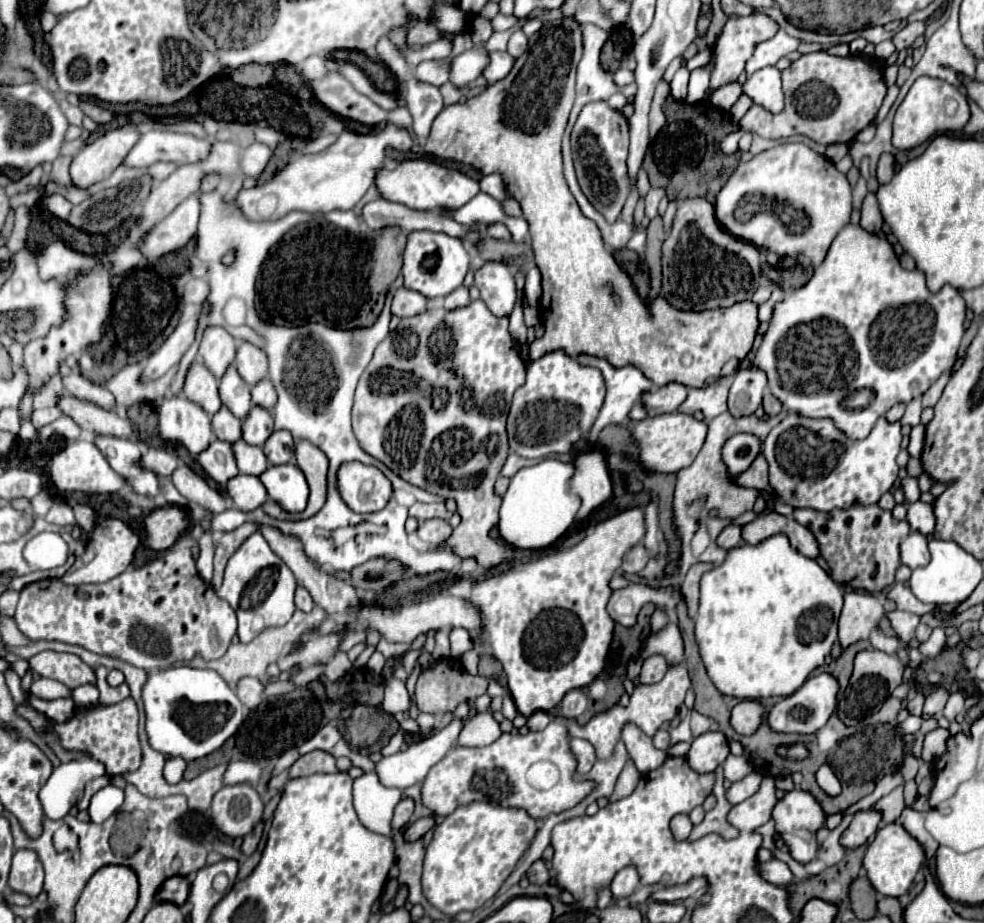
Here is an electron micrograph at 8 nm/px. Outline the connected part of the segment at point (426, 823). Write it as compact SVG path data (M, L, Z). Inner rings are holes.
M424 817L424 819L418 819L416 823L408 825L406 831L404 831L404 839L406 841L416 841L420 839L428 829L432 829L436 823L434 823L434 817Z

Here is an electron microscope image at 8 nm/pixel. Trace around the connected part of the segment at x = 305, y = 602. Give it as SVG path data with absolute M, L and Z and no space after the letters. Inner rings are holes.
M302 585L296 587L296 607L298 607L300 611L304 611L304 613L310 613L310 611L314 609L314 601L312 601L310 593L308 593Z

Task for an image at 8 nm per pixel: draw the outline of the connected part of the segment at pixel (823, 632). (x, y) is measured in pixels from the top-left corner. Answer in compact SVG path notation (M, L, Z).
M774 535L758 545L738 545L734 549L728 551L728 557L722 565L714 567L712 571L702 575L700 581L700 609L698 609L698 617L696 617L696 641L700 645L700 655L702 661L708 669L708 675L712 679L712 683L716 685L718 691L722 691L724 695L732 695L738 699L764 699L764 697L788 697L790 693L794 693L796 689L802 687L802 683L808 679L808 675L824 665L826 655L832 651L834 643L838 641L838 617L842 611L842 591L840 587L832 581L832 577L814 561L808 559L804 555L800 555L796 549L792 549L792 545L788 543L786 535Z

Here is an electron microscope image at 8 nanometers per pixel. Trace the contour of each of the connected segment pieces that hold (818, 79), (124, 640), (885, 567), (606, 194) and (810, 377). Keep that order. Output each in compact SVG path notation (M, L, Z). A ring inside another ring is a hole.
M806 53L800 59L796 59L788 69L782 71L782 89L786 95L786 109L778 115L772 115L764 111L758 105L752 105L746 115L740 119L738 133L758 133L766 139L782 139L792 135L806 135L822 145L832 143L848 143L856 137L858 131L868 127L886 95L886 83L882 79L882 67L874 65L868 57L862 55L850 55L850 57L834 57L828 53Z
M184 535L170 549L162 551L156 561L144 567L128 567L118 577L98 585L62 585L60 579L30 583L20 591L16 625L22 635L32 641L44 639L80 645L92 653L124 659L146 671L168 669L194 657L202 657L206 661L218 659L226 653L232 637L236 635L236 613L226 601L216 597L210 583L200 579L196 571L196 561L190 553L192 543L194 539L190 535Z
M854 505L850 509L832 509L828 513L796 509L794 519L814 533L822 557L830 565L834 581L840 585L846 583L854 589L880 593L894 583L894 573L900 567L898 547L900 541L910 533L906 521L894 521L892 513L880 509L878 505Z
M594 101L586 105L572 129L572 155L582 193L608 223L614 223L620 217L628 197L628 119L620 111L612 109L606 101Z
M846 225L838 237L834 239L824 263L816 269L816 273L812 275L812 279L800 287L800 289L792 289L786 293L786 299L782 303L776 305L774 309L774 317L770 321L770 329L766 331L764 335L764 341L760 345L760 349L756 351L756 357L754 357L754 365L762 371L766 371L768 375L768 389L772 391L772 395L776 395L784 409L788 411L796 411L804 417L814 417L814 419L820 419L820 417L828 417L836 423L838 429L842 429L850 439L864 439L870 435L874 423L878 421L878 417L882 417L892 405L904 401L912 401L914 397L922 395L944 371L948 371L954 361L956 361L956 353L958 353L958 345L960 345L960 339L964 335L964 317L966 317L966 305L964 305L964 299L960 297L960 291L954 289L952 285L944 285L938 293L930 293L930 289L926 287L926 277L920 269L914 269L914 271L906 271L902 269L892 245L884 239L884 237L878 237L874 233L868 233L864 231L860 225ZM860 389L870 389L874 391L874 399L872 399L872 405L868 405L866 409L858 409L858 411L850 411L846 409L844 401L854 393L854 391L860 391Z

